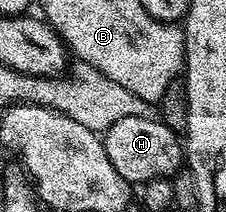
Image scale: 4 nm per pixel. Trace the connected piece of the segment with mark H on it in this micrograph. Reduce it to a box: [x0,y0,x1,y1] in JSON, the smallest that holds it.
[103,117,182,183]

